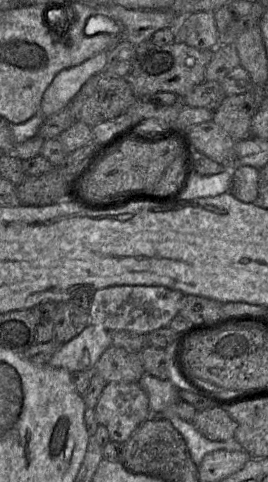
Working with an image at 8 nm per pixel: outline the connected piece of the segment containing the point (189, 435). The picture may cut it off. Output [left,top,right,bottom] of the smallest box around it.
[166,415,243,465]

